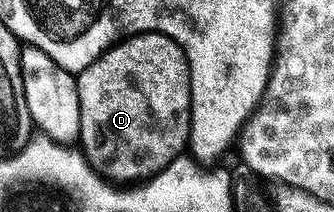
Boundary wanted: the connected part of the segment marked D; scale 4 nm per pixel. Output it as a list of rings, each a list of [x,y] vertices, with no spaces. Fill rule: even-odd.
[[[136,33],[107,49],[75,78],[81,111],[78,144],[92,169],[112,183],[143,183],[156,177],[177,157],[184,156],[191,139],[191,76],[181,47],[163,33]]]

